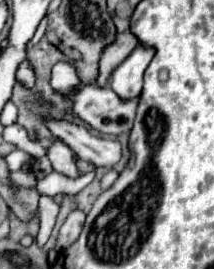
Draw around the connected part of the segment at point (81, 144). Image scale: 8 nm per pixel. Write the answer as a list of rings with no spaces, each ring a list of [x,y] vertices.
[[[47,121],[49,131],[65,141],[81,159],[91,161],[95,167],[115,167],[121,159],[121,145],[113,139],[101,139],[89,133],[87,127],[71,123],[71,121]]]

